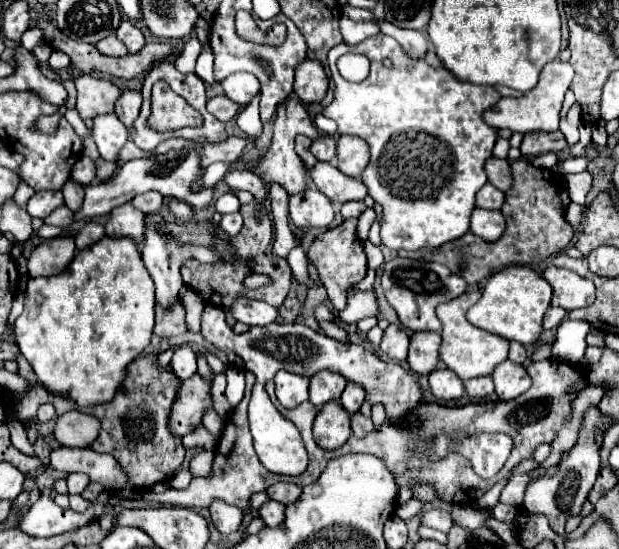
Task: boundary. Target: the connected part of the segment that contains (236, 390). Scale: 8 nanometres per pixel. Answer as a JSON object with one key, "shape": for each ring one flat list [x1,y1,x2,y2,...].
{"shape":[[229,368,227,370,227,400,231,402,231,406,237,406,243,398,245,392,245,372,241,368]]}

